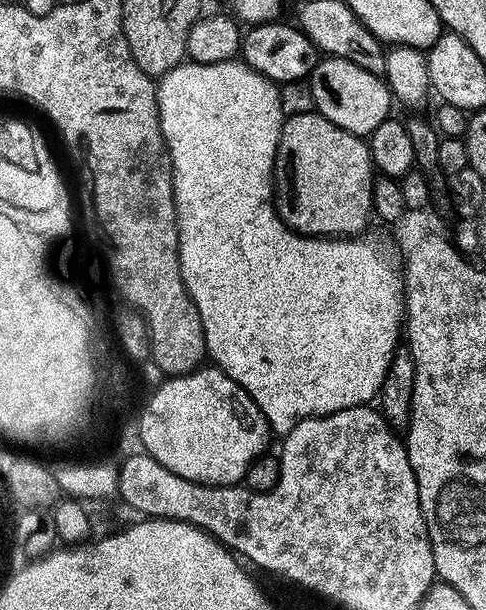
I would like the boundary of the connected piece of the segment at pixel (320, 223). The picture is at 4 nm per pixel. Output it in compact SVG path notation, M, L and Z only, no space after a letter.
M314 110L281 121L273 163L273 186L281 221L303 236L356 238L374 219L375 169L368 143Z

